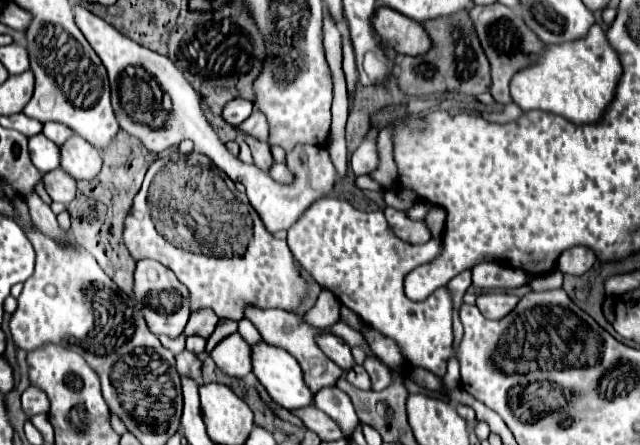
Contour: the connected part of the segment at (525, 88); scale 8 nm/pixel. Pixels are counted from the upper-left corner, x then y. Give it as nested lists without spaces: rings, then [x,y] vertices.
[[[595,23],[585,39],[547,45],[543,57],[535,65],[521,69],[513,77],[511,97],[523,111],[539,109],[557,113],[575,125],[593,125],[603,119],[607,107],[611,105],[621,75],[623,67],[619,53],[607,41],[601,25]]]

